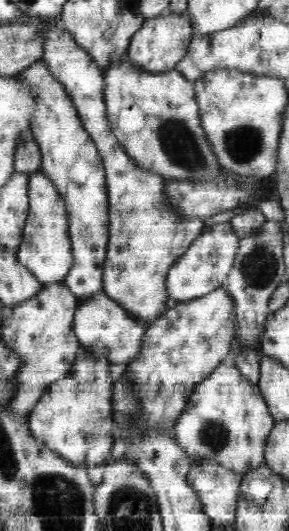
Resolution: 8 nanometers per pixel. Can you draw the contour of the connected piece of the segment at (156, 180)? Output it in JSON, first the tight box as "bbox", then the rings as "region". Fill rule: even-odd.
{"bbox":[42,28,205,323],"region":[[[55,28],[46,37],[42,60],[65,87],[85,130],[102,155],[110,202],[109,242],[103,268],[103,292],[147,323],[167,310],[166,276],[171,265],[205,228],[204,219],[184,215],[181,207],[165,194],[166,178],[139,166],[115,139],[107,118],[104,71],[67,30]]]}

